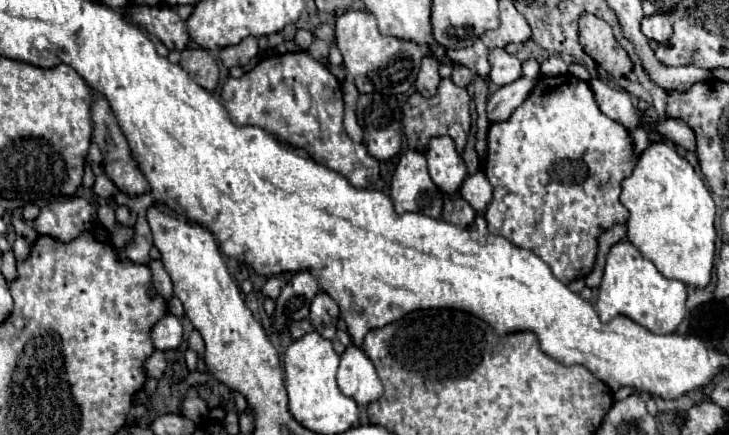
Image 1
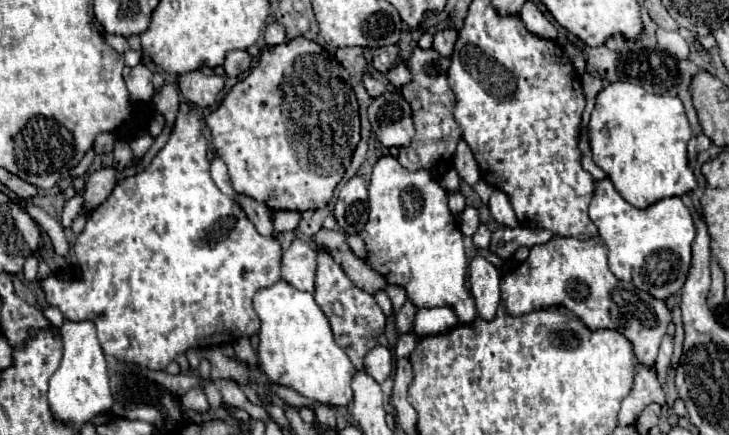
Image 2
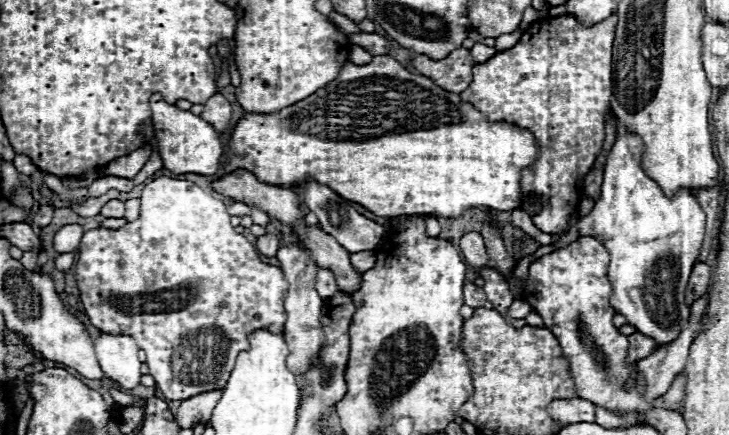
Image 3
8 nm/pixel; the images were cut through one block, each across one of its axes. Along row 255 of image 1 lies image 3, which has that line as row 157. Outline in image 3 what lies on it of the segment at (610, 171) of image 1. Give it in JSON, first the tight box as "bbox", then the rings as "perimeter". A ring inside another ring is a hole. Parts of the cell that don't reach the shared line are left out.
{"bbox":[460,14,616,236],"perimeter":[[[570,14],[542,18],[522,34],[520,42],[514,48],[498,52],[484,64],[476,64],[472,70],[472,84],[460,94],[462,102],[472,102],[472,106],[482,112],[488,122],[504,120],[534,134],[538,156],[534,164],[522,172],[520,188],[524,202],[532,198],[546,202],[542,210],[532,216],[532,222],[536,224],[536,228],[552,236],[562,234],[570,216],[578,214],[584,176],[590,172],[606,136],[606,118],[610,114],[612,94],[612,42],[616,24],[616,14],[594,26],[584,26]]]}

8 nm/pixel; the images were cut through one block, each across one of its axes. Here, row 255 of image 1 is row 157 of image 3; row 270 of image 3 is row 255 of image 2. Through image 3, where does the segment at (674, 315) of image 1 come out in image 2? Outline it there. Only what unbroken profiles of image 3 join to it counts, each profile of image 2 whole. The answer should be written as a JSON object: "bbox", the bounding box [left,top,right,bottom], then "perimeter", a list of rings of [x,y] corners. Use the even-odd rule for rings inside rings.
{"bbox":[590,178,696,300],"perimeter":[[[604,178],[596,182],[594,198],[590,202],[590,218],[608,246],[608,266],[616,278],[634,282],[640,290],[646,290],[660,300],[678,294],[686,282],[692,240],[696,234],[694,220],[682,198],[670,196],[648,208],[636,208],[616,192],[610,178]]]}

